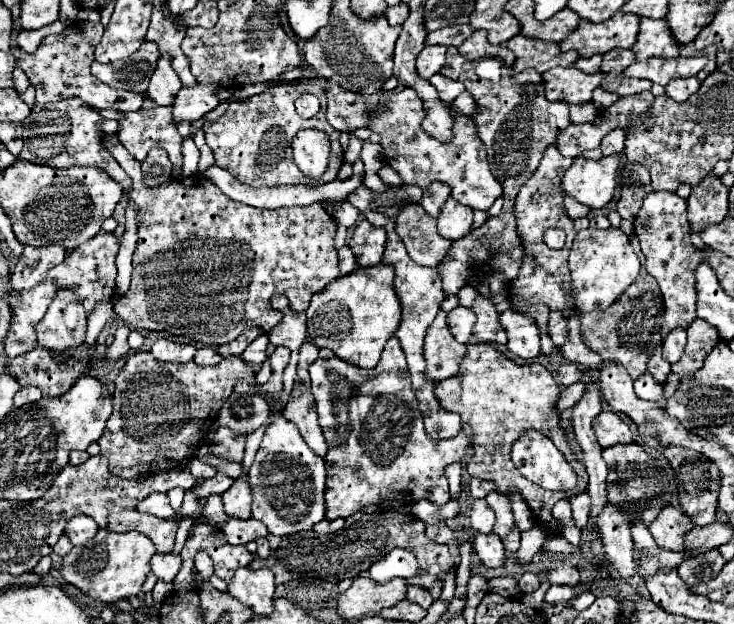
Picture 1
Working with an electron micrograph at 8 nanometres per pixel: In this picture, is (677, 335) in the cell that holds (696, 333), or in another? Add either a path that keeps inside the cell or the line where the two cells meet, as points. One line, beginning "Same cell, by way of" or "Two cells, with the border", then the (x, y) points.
Two cells, with the border (670, 365), (673, 365), (675, 362), (678, 362), (681, 359), (681, 356), (683, 356), (684, 354), (687, 341), (686, 330)

